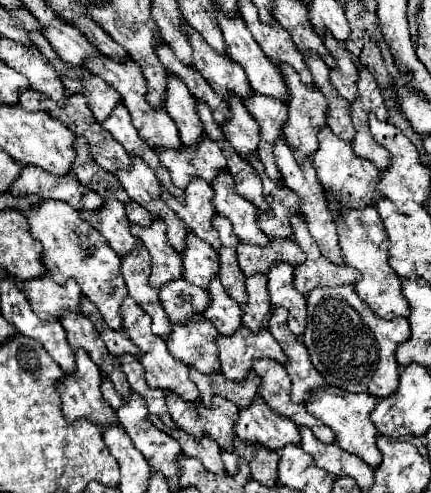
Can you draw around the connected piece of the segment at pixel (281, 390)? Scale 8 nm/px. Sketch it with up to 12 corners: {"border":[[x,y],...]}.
{"border":[[255,359],[261,397],[273,411],[309,429],[323,425],[291,401],[291,379],[283,365]]}

